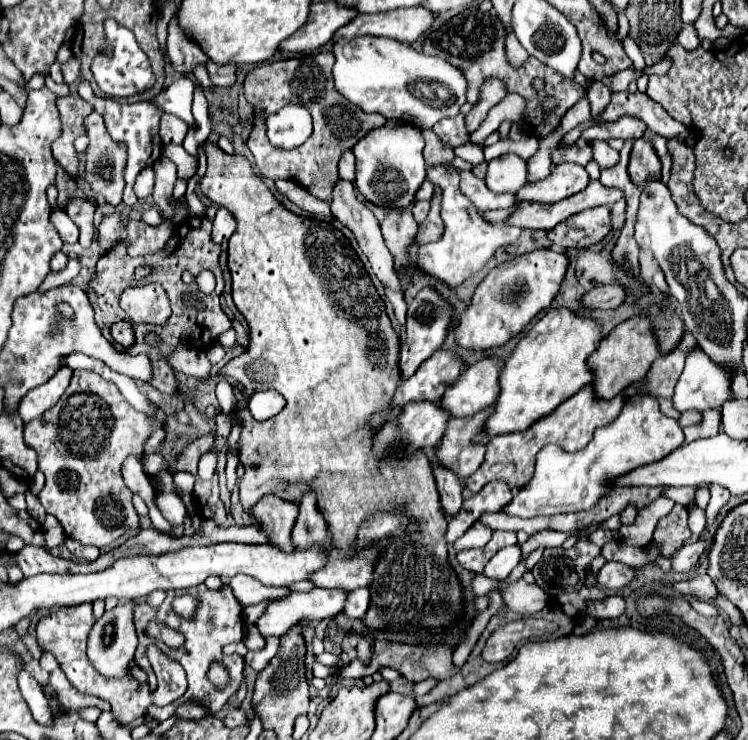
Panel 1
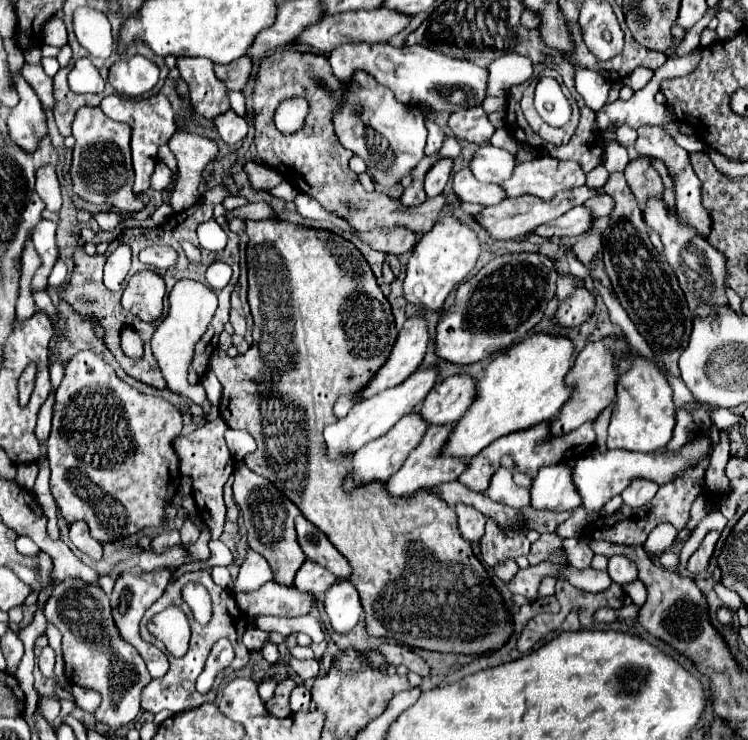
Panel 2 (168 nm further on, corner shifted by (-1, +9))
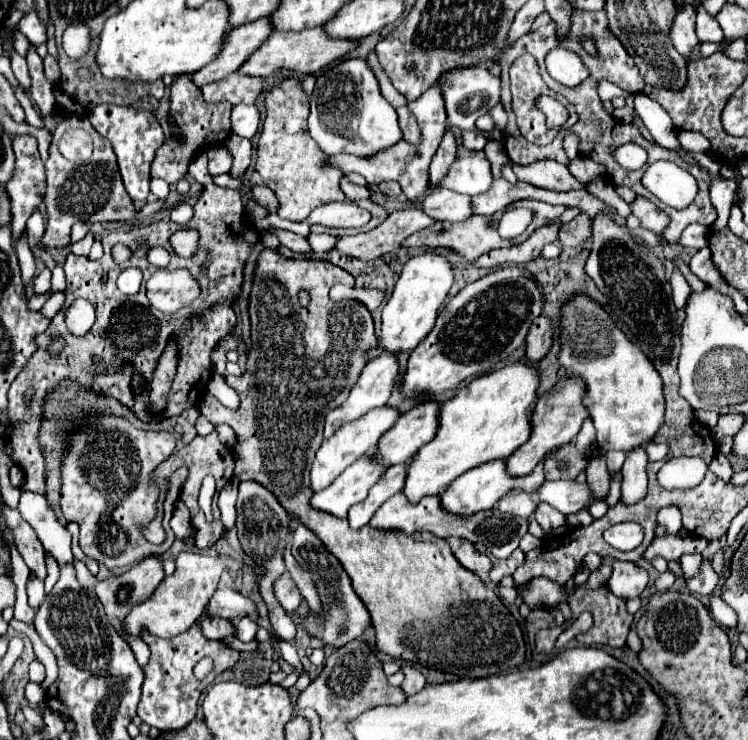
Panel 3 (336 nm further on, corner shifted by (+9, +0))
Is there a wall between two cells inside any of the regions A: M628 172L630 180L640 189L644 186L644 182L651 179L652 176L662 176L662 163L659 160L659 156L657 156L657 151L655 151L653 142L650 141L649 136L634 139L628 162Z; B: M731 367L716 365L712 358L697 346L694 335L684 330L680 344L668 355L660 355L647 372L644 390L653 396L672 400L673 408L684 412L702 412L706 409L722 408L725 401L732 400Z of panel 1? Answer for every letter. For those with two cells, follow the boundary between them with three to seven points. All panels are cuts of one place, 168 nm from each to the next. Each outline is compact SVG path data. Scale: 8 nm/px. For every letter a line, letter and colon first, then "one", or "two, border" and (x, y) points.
A: one
B: two, border (696, 346), (685, 357), (683, 368), (674, 384), (671, 395), (672, 399)

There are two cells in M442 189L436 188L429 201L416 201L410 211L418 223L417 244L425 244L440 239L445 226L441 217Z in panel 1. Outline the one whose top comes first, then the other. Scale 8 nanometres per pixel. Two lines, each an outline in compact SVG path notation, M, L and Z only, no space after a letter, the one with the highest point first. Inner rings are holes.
M436 188L430 200L430 210L427 218L418 224L416 236L417 244L425 244L440 239L445 226L441 217L442 209L442 189Z
M416 201L412 208L410 208L410 211L413 214L413 218L415 219L415 222L420 224L423 220L427 218L427 214L429 214L430 210L430 201Z

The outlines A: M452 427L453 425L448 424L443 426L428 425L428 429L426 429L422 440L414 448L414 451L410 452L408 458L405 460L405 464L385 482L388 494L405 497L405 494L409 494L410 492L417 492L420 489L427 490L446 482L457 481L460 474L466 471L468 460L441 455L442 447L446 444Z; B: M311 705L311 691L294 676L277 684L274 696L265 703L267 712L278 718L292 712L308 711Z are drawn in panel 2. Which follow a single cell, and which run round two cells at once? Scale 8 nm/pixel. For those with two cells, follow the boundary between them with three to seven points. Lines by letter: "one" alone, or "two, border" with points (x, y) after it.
A: one
B: two, border (298, 681), (289, 695), (288, 705), (292, 711)

